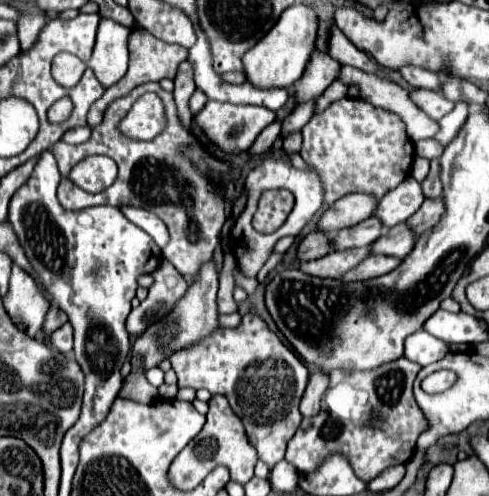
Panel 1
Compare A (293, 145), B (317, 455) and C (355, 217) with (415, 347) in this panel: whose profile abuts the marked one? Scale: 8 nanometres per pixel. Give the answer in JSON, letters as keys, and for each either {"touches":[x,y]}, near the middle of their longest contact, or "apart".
{"A":"apart","B":{"touches":[412,360]},"C":"apart"}

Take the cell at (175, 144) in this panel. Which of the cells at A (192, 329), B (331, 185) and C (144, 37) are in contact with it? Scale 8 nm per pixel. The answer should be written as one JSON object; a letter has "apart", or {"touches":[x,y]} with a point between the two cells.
{"A":{"touches":[200,268]},"B":"apart","C":{"touches":[122,96]}}

